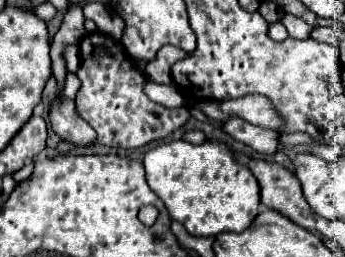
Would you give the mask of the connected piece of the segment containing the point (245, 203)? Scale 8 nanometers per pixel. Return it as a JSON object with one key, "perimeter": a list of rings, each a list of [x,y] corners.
{"perimeter":[[[173,141],[167,145],[159,145],[145,153],[143,167],[149,187],[161,197],[171,219],[179,221],[193,237],[217,237],[225,231],[241,233],[253,223],[259,213],[259,183],[255,175],[247,167],[241,167],[233,159],[231,149],[223,143],[207,141],[203,145],[191,145],[187,141]]]}

